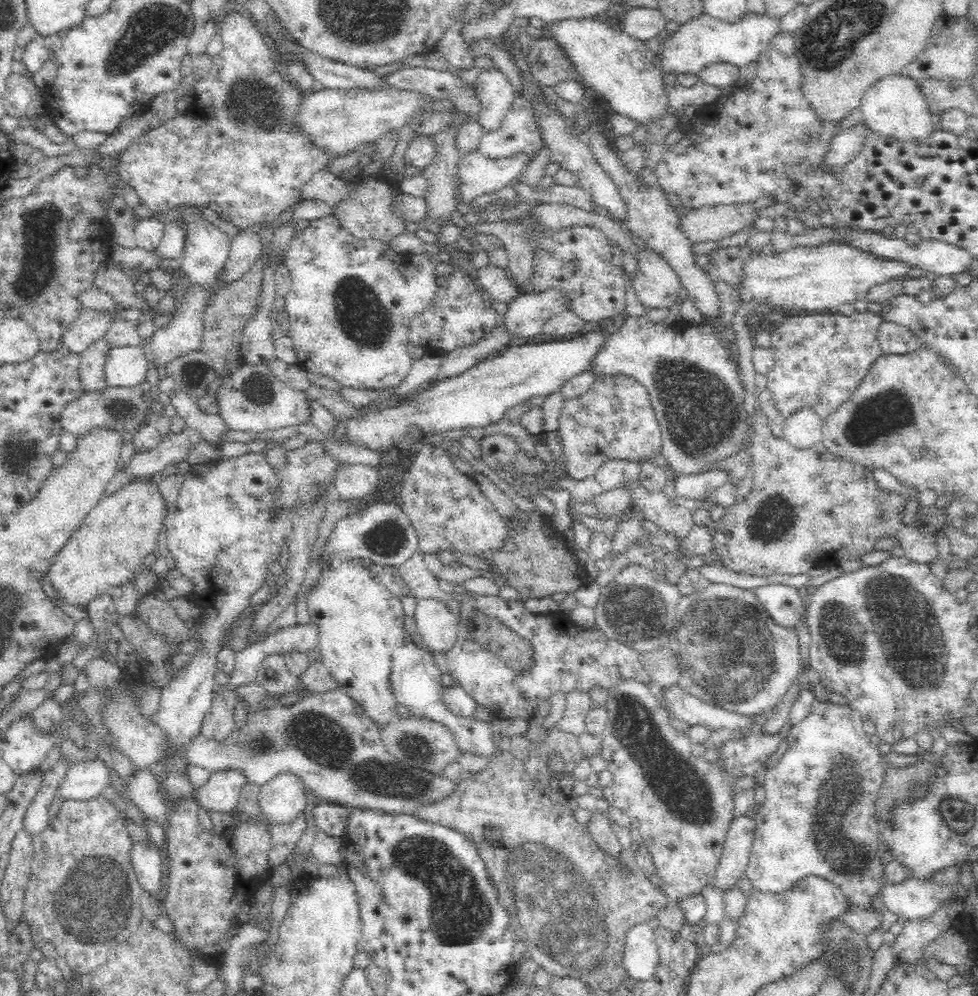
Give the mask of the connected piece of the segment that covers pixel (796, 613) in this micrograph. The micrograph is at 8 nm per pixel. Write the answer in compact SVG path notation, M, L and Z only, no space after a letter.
M782 582L762 584L756 586L752 592L770 617L782 626L795 625L806 608L800 597L800 590L790 584Z

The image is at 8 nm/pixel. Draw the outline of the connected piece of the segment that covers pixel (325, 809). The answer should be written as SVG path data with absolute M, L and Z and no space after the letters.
M319 800L313 809L315 824L322 832L332 838L342 838L348 832L348 824L352 818L350 807Z

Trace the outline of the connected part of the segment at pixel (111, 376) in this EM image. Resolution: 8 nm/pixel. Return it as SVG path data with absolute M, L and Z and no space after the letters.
M119 346L109 350L106 360L106 381L110 386L137 389L146 382L150 360L139 346Z

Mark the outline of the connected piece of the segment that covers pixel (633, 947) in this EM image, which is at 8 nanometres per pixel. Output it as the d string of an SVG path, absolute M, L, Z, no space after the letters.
M650 922L629 926L624 938L622 959L627 977L646 980L659 962L658 946Z

